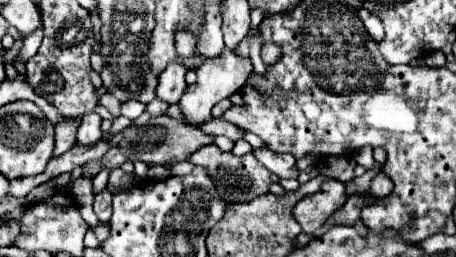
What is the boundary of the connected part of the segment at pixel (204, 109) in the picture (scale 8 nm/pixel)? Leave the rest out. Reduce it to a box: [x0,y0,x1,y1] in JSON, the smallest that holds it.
[178,50,252,126]

